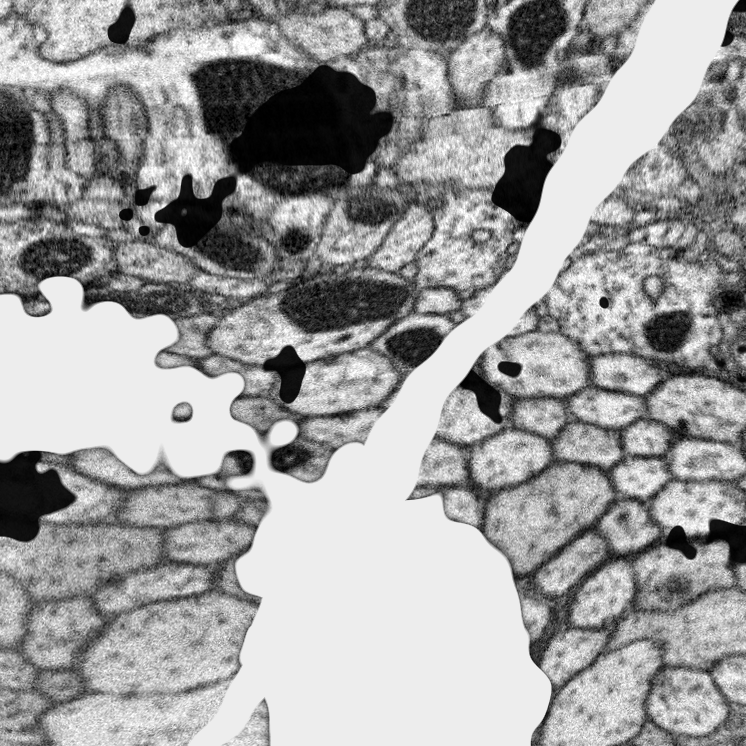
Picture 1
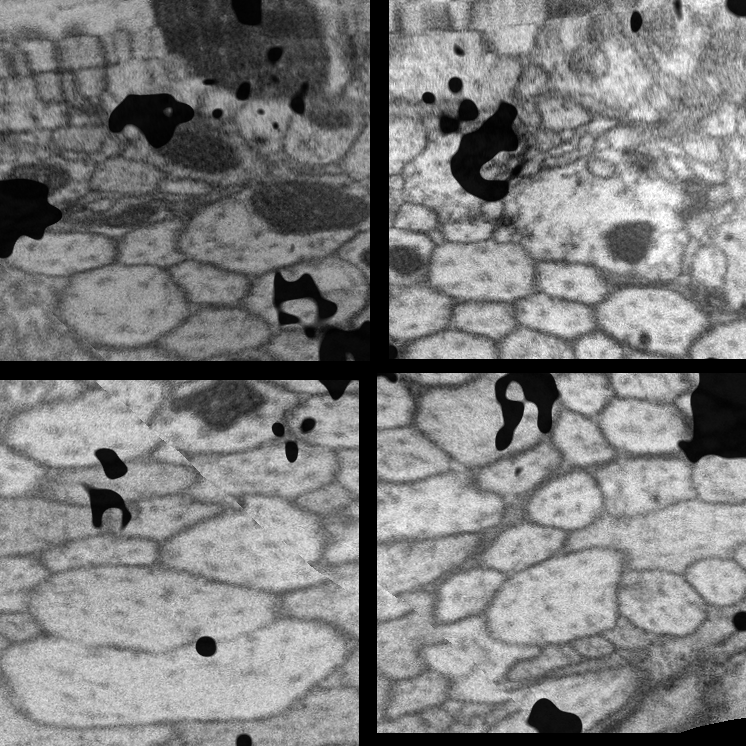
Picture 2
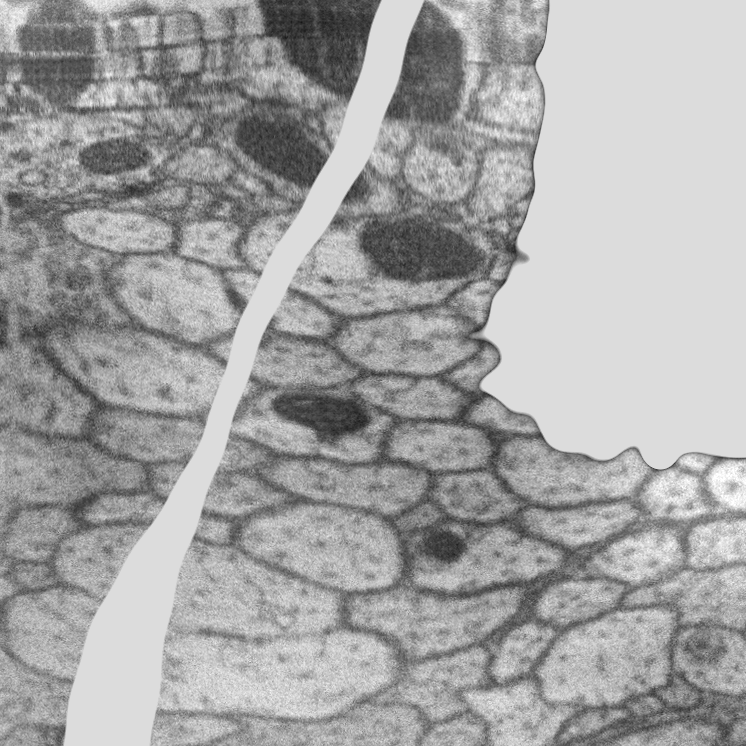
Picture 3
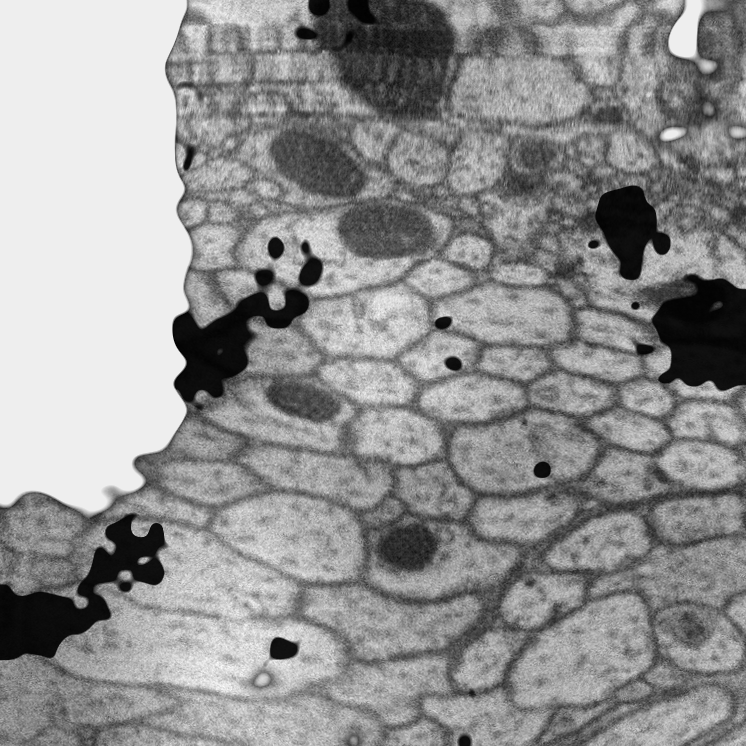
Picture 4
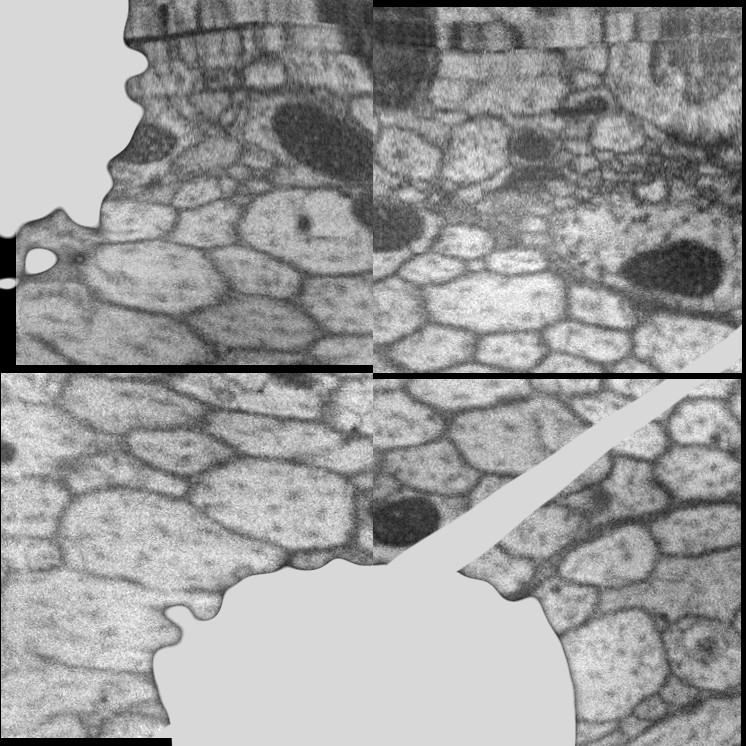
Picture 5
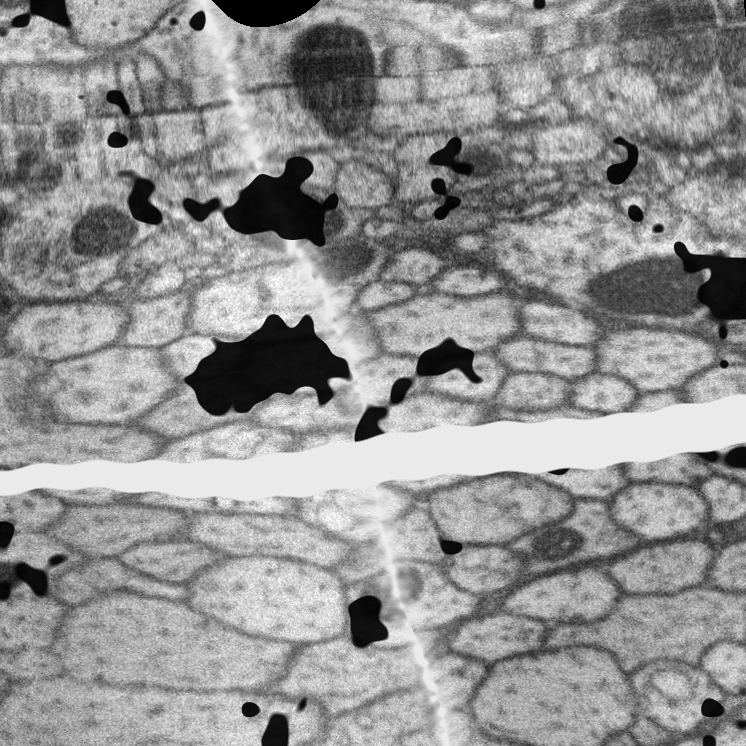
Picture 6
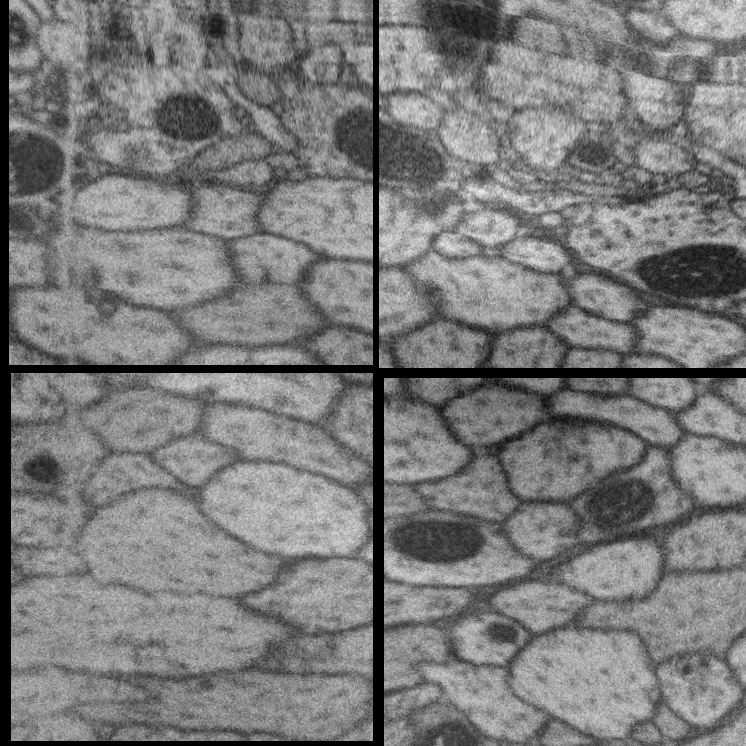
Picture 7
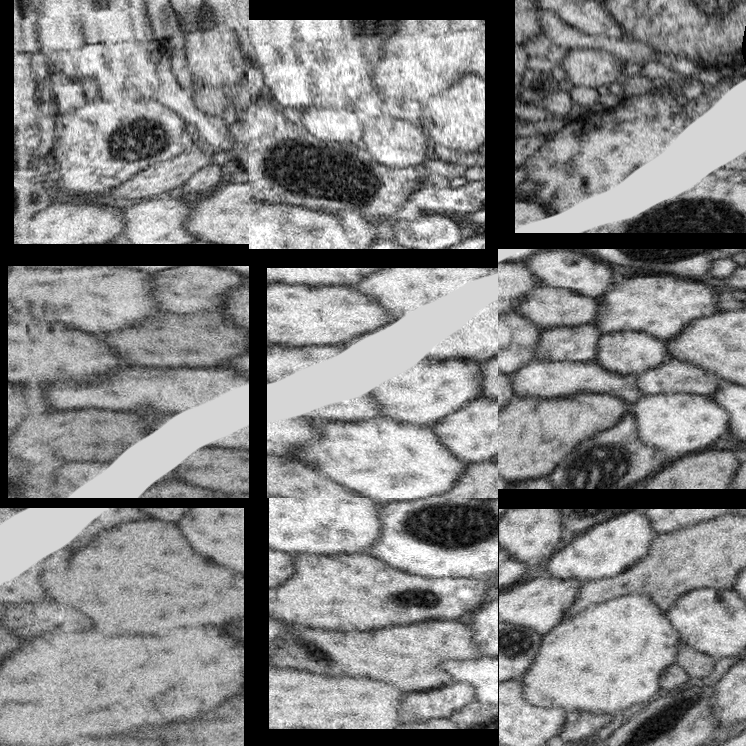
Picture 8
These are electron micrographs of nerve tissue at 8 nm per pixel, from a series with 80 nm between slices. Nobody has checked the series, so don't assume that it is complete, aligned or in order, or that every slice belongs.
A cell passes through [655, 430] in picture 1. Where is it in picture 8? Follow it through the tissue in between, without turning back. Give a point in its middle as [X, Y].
[632, 352]

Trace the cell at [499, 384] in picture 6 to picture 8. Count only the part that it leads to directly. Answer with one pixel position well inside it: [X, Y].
[509, 344]

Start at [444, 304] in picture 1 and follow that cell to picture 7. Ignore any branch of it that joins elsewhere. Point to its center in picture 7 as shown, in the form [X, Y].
[490, 228]

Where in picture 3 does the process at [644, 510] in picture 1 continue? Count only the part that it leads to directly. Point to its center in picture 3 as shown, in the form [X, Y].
[674, 494]

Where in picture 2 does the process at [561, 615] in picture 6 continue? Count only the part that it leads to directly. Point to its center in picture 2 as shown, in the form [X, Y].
[571, 503]

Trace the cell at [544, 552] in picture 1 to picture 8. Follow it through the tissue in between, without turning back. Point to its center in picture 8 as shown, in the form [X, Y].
[529, 438]

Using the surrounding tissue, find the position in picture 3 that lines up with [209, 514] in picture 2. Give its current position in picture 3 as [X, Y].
[304, 503]

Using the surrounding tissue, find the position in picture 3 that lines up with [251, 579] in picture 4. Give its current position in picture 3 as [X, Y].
[277, 594]

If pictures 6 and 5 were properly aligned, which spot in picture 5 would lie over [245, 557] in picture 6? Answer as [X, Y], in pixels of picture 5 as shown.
[237, 455]

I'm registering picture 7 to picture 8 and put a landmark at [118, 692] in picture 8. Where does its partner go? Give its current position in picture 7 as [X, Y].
[97, 635]

